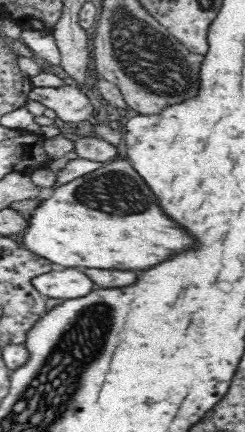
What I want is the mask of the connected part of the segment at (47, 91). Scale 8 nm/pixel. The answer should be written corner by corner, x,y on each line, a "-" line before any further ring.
79,86
33,88
31,100
37,100
55,110
63,122
83,122
93,114
93,106

